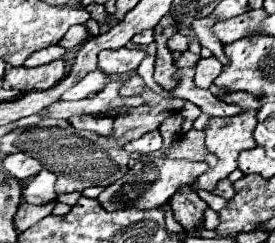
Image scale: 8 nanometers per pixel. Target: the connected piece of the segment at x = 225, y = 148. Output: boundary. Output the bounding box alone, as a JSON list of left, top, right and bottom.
[192,110,256,192]

